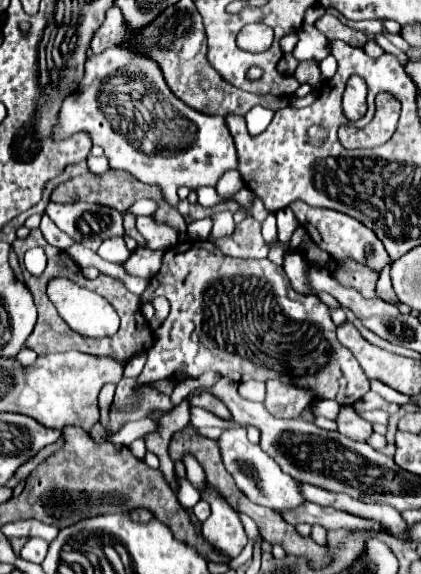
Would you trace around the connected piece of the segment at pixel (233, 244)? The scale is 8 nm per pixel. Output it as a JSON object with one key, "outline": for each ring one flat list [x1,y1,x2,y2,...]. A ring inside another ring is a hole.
{"outline":[[252,217,236,225,230,237,220,237,212,241,224,255,242,257,242,259,260,259,264,257,264,239,260,233,260,223]]}

